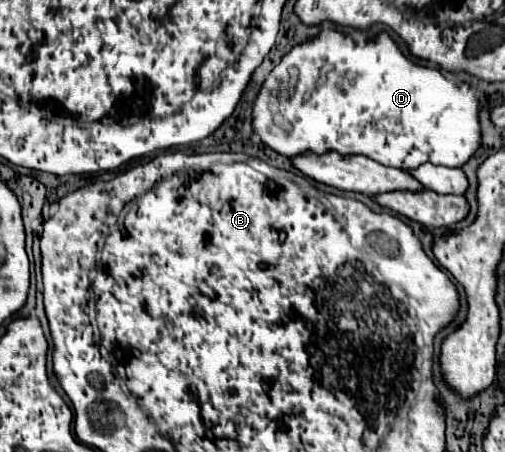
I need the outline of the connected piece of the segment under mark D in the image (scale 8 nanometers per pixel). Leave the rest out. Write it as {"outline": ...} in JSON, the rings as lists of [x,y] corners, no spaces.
{"outline":[[[322,30],[318,36],[292,46],[268,74],[252,106],[252,130],[268,148],[286,158],[296,158],[306,152],[318,156],[338,152],[340,156],[362,154],[378,164],[400,170],[416,170],[424,162],[462,168],[472,154],[482,148],[478,112],[478,94],[468,82],[454,82],[450,74],[438,68],[418,66],[400,50],[386,30],[372,40],[364,34],[356,34],[354,38],[338,30]]]}

